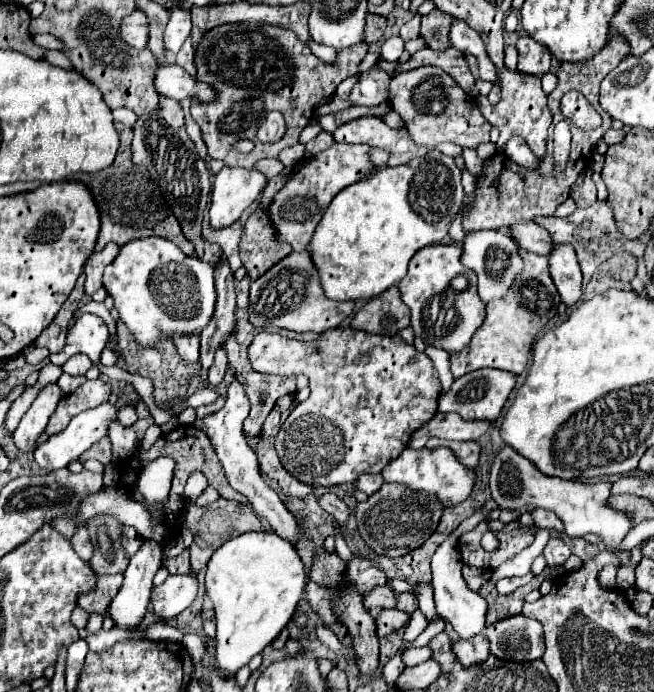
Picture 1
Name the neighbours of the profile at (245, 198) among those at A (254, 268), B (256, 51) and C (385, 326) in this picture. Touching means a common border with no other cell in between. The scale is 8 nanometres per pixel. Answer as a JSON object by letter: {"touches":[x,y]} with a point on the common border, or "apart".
{"A":{"touches":[263,190]},"B":{"touches":[241,166]},"C":"apart"}

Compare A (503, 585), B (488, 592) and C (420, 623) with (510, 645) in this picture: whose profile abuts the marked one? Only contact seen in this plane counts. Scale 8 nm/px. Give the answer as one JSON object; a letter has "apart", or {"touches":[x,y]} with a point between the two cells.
{"A":"apart","B":{"touches":[503,619]},"C":"apart"}

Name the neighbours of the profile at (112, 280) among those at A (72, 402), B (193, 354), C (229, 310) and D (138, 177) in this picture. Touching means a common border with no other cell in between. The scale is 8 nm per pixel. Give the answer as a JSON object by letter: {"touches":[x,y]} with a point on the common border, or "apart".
{"A":"apart","B":{"touches":[185,335]},"C":{"touches":[215,301]},"D":{"touches":[155,235]}}

